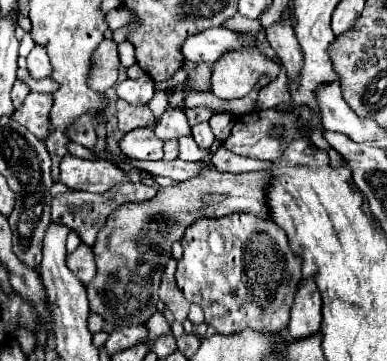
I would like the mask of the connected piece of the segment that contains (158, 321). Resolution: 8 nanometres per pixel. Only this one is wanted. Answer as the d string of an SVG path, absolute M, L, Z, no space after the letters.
M155 313L149 321L147 321L147 329L149 329L149 341L155 341L157 337L161 337L163 333L169 331L169 323L165 321L165 317L161 313Z

